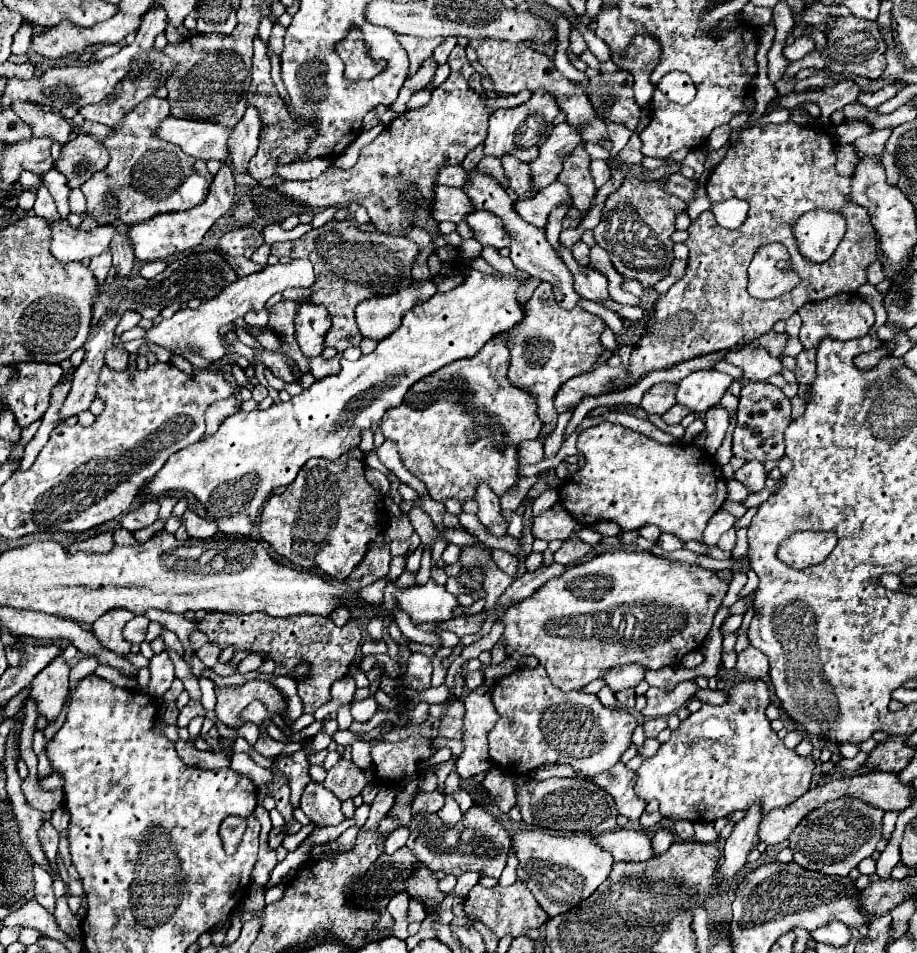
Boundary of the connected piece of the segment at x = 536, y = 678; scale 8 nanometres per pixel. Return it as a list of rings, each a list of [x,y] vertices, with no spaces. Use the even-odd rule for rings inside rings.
[[[537,666],[535,670],[531,668],[519,668],[513,674],[497,680],[491,692],[491,700],[495,710],[499,712],[499,720],[489,730],[489,758],[499,764],[503,770],[515,772],[515,776],[525,776],[533,770],[537,770],[543,764],[569,764],[577,772],[593,778],[603,772],[607,772],[611,766],[615,766],[621,758],[621,754],[629,748],[631,744],[631,734],[637,726],[637,720],[633,714],[621,708],[605,708],[597,694],[587,694],[583,690],[571,690],[563,692],[555,688],[549,682],[549,676],[545,674],[543,666]],[[507,718],[515,718],[515,726],[509,724]]]

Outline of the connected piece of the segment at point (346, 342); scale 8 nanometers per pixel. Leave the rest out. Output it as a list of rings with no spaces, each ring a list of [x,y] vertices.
[[[331,220],[325,226],[311,230],[293,242],[277,242],[271,246],[275,256],[307,258],[315,268],[315,282],[309,288],[311,296],[303,302],[321,304],[329,312],[331,328],[325,334],[325,346],[331,346],[343,352],[347,346],[359,346],[363,340],[355,326],[355,306],[367,298],[385,296],[409,288],[413,284],[413,264],[419,256],[419,246],[409,238],[381,234],[381,232],[363,232],[355,226],[353,220]]]

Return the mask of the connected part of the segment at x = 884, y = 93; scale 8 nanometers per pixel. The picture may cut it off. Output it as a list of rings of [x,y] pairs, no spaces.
[[[885,86],[885,88],[877,90],[877,92],[861,92],[861,94],[857,96],[857,100],[859,100],[861,104],[865,104],[867,108],[877,108],[877,106],[879,106],[879,104],[883,104],[885,100],[893,98],[897,92],[899,92],[899,88]]]

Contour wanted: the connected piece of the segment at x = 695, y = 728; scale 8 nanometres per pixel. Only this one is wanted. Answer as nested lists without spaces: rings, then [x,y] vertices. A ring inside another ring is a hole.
[[[745,680],[745,682],[735,684],[735,686],[729,690],[729,702],[727,702],[727,704],[723,704],[723,706],[703,704],[701,710],[693,712],[687,720],[683,720],[683,722],[679,724],[677,730],[673,730],[669,742],[661,744],[659,752],[657,752],[653,758],[647,758],[647,760],[641,764],[641,768],[637,770],[639,780],[637,780],[637,784],[635,784],[635,794],[637,794],[641,800],[645,800],[645,802],[649,802],[649,800],[659,800],[659,804],[661,804],[659,814],[661,814],[661,816],[677,816],[677,818],[683,818],[683,820],[689,820],[689,822],[701,822],[701,824],[715,822],[715,820],[725,818],[725,816],[729,816],[731,812],[737,812],[737,810],[747,812],[753,804],[759,804],[759,806],[761,806],[761,814],[765,816],[765,814],[769,814],[769,812],[775,810],[775,808],[785,808],[785,806],[789,806],[791,802],[795,802],[799,796],[803,796],[803,794],[809,790],[809,782],[811,782],[811,776],[813,776],[815,762],[813,762],[811,756],[801,758],[801,756],[797,756],[793,750],[785,748],[785,744],[781,742],[781,738],[771,730],[771,724],[769,724],[769,720],[767,720],[767,716],[765,716],[765,708],[769,706],[769,702],[771,702],[771,698],[769,698],[769,688],[767,688],[767,684],[765,684],[763,680]]]

